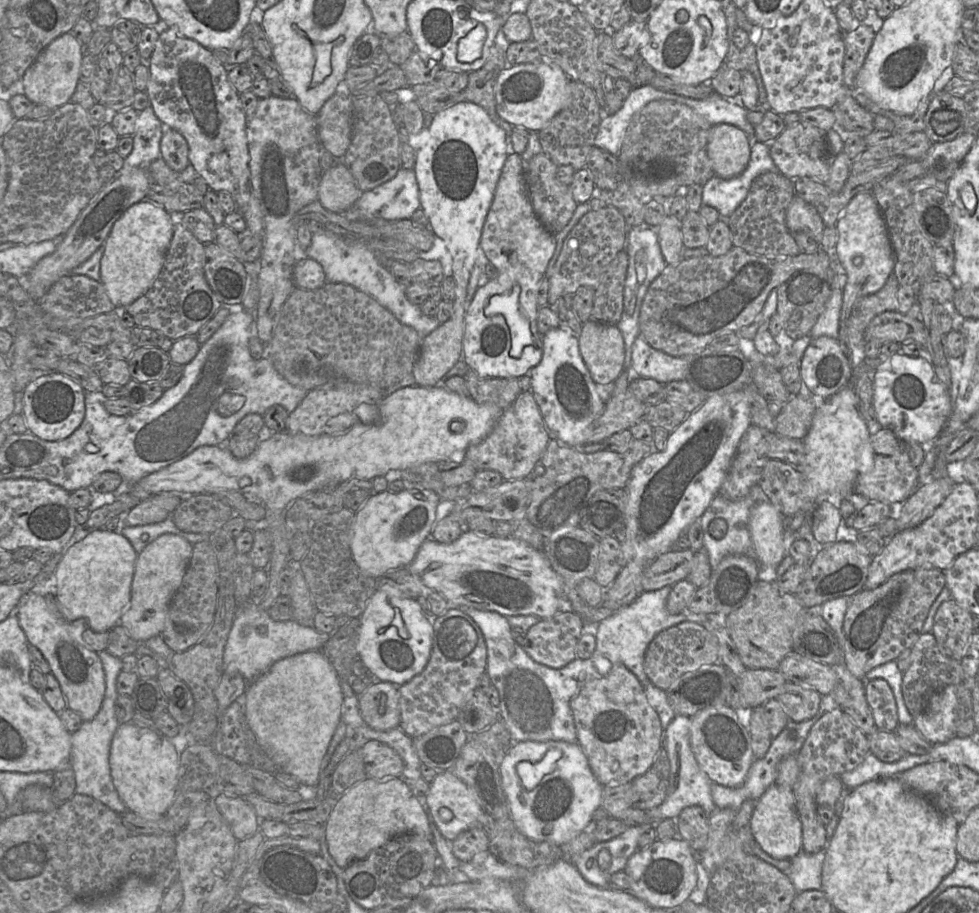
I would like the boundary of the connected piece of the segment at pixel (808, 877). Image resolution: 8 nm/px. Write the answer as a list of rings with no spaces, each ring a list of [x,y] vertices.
[[[826,847],[816,853],[801,851],[791,859],[790,868],[784,871],[796,892],[821,888],[822,864]]]

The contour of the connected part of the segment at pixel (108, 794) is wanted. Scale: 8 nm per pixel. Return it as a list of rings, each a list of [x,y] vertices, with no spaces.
[[[106,650],[98,653],[105,674],[105,696],[96,716],[83,722],[81,727],[72,733],[70,766],[76,780],[75,793],[90,796],[121,815],[127,809],[116,791],[110,769],[110,749],[113,736],[120,725],[115,713],[115,701],[118,697],[116,689],[117,677],[121,672],[121,659],[110,655]]]

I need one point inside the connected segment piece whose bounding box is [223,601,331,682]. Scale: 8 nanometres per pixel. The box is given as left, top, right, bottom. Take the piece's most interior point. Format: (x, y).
(255, 642)

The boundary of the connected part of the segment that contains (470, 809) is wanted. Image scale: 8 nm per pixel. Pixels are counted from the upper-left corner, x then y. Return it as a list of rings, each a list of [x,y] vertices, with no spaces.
[[[450,770],[439,772],[435,776],[430,783],[426,800],[438,830],[450,841],[462,831],[476,826],[483,811],[475,793]]]

